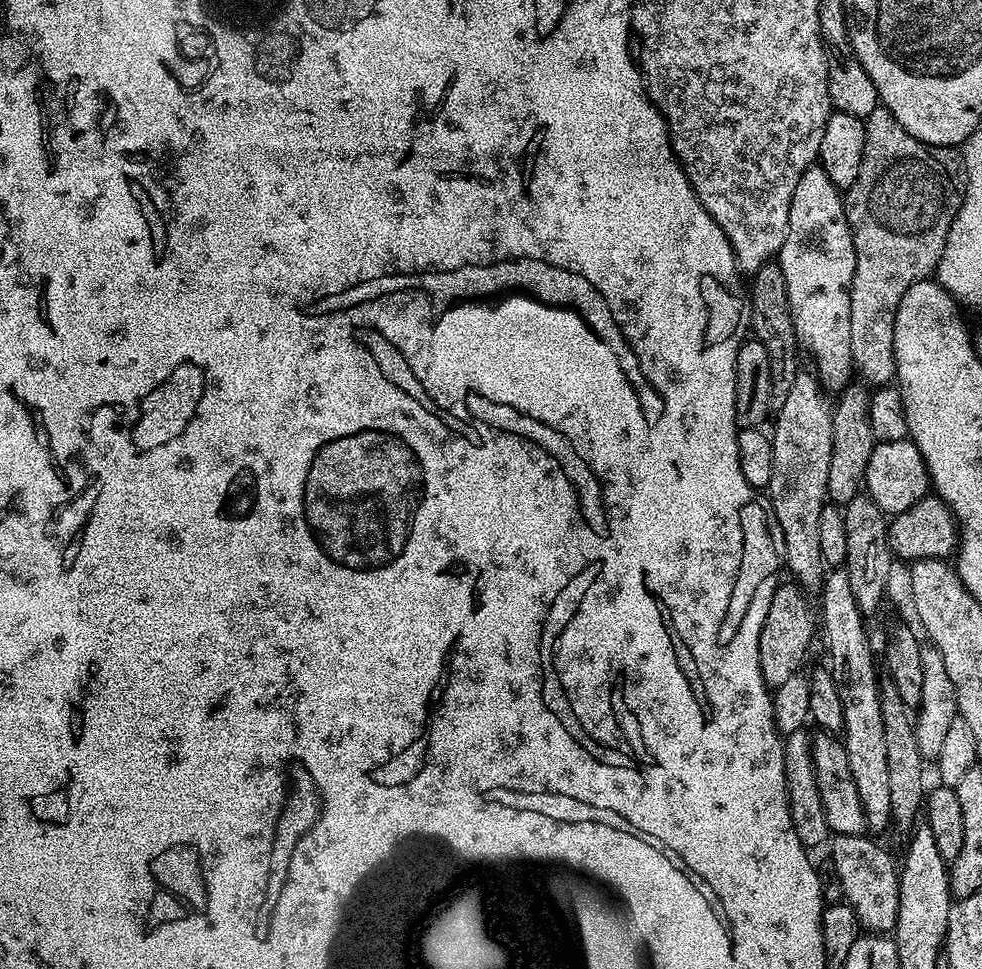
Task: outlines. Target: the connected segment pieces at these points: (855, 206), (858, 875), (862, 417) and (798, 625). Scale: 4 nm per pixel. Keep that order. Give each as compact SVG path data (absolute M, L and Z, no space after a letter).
M878 106L870 110L863 121L866 146L862 154L862 170L858 170L854 186L850 186L844 196L844 209L856 255L854 278L848 287L850 354L855 371L865 385L888 386L896 378L894 320L898 314L898 302L902 302L902 294L910 290L912 283L935 273L950 234L950 226L964 201L966 177L961 153L956 148L931 148L914 138L914 134L906 134L890 110Z
M833 835L831 867L838 874L842 882L844 900L853 908L854 914L860 920L860 927L868 934L892 934L896 930L898 918L898 894L900 893L900 874L897 861L892 861L892 856L880 844L875 844L871 835L867 836L838 836Z
M853 382L839 393L832 410L834 446L830 450L828 500L837 506L846 505L861 495L866 478L866 462L870 462L870 454L878 443L874 430L870 430L871 397L872 392L863 383Z
M781 583L772 596L770 610L766 610L766 622L762 622L762 634L758 638L758 662L762 666L762 678L768 683L769 689L775 690L782 686L782 682L794 678L794 674L805 667L804 659L808 656L812 635L818 632L818 616L813 601L811 604L807 599L811 600L799 584Z

